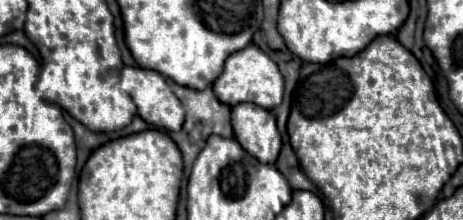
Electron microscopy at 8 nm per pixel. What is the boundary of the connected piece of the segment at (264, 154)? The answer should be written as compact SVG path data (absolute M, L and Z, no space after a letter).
M237 104L231 110L235 140L259 162L275 164L281 150L281 134L275 116L253 104Z

